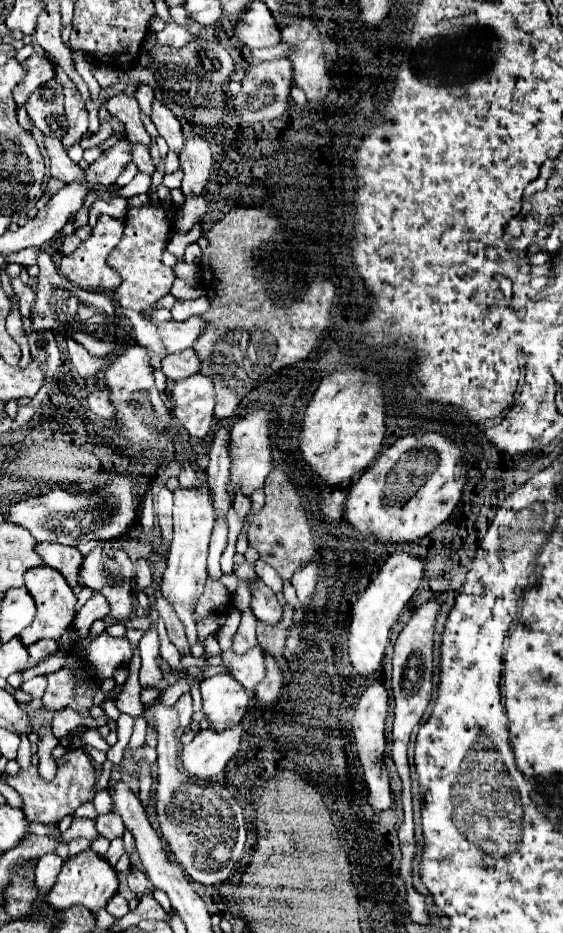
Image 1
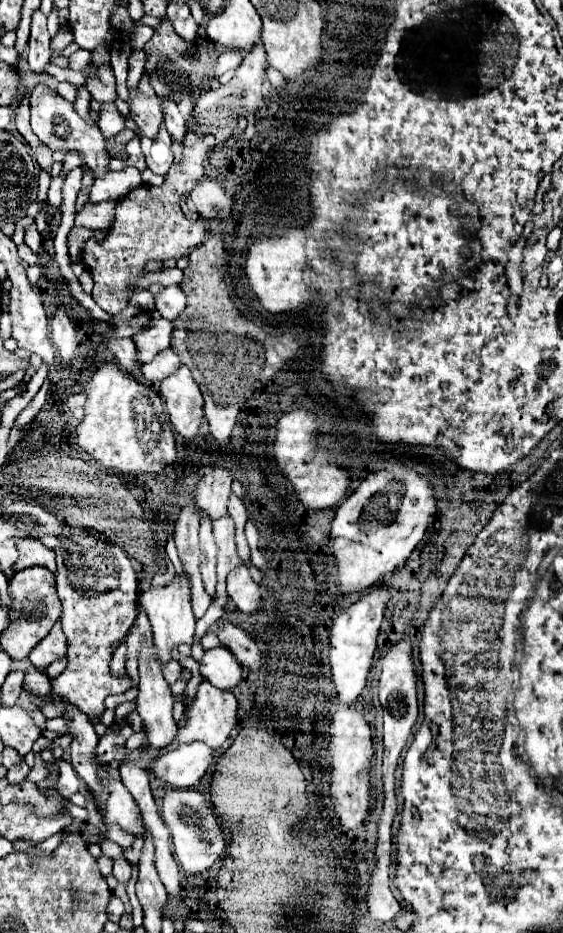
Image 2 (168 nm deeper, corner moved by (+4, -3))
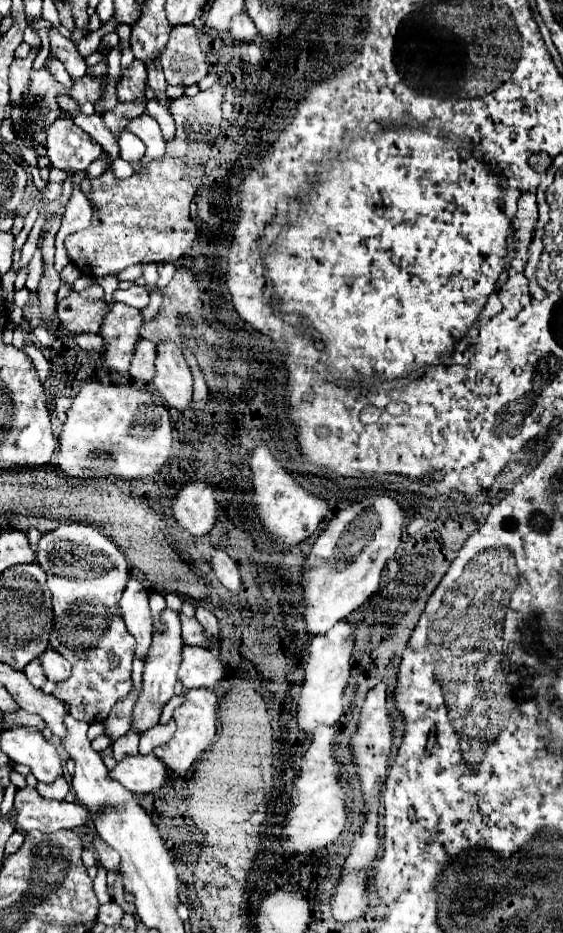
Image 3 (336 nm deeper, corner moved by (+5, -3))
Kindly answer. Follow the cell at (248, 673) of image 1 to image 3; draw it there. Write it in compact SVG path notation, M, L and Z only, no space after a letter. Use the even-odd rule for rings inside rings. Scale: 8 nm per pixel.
M186 645L182 651L182 663L178 671L178 679L186 689L192 687L214 687L218 681L226 679L230 669L222 663L222 659L204 647Z

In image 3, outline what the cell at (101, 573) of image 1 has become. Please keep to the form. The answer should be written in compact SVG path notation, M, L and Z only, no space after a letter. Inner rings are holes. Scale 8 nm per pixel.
M66 523L66 525L60 525L58 529L54 529L54 531L46 533L46 535L42 535L42 539L40 539L40 543L38 543L38 565L40 565L40 567L46 571L46 575L48 575L46 585L48 585L48 589L52 591L52 603L54 603L54 627L52 627L52 631L50 631L50 645L52 645L58 653L62 653L62 655L72 663L72 675L56 685L54 695L70 705L70 709L72 709L70 715L72 715L74 719L86 721L86 723L100 723L100 721L106 721L106 717L108 717L112 705L114 705L116 701L124 699L124 697L130 693L130 689L132 689L134 639L132 639L132 635L128 633L128 629L124 627L124 619L122 619L122 615L120 615L120 595L124 593L124 587L126 587L128 579L130 579L128 561L126 561L126 557L120 553L120 549L116 547L116 543L110 541L110 539L108 539L106 535L102 535L100 531L96 531L96 529L92 529L90 525L84 525L84 523Z

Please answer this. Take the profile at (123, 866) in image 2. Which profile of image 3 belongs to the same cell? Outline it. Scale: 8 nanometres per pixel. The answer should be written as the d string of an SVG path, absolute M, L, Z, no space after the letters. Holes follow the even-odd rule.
M94 837L94 849L98 853L100 863L108 869L108 871L120 871L120 855L116 855L116 851L112 847L108 847L100 837Z

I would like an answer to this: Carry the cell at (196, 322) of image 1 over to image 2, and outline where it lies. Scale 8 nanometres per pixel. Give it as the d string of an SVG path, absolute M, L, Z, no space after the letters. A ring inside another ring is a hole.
M151 319L139 333L133 335L137 345L137 363L149 363L157 351L169 347L171 339L171 321L167 319Z

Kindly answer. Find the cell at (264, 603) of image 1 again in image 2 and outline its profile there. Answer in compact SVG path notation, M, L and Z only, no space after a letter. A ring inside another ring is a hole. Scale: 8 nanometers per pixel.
M245 565L235 567L227 575L227 593L235 601L239 611L243 611L245 615L251 615L257 611L257 605L261 601L261 589L251 579L251 573Z

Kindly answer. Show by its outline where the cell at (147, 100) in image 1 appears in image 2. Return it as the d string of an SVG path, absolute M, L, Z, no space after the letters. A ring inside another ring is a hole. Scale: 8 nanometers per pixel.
M133 51L129 57L129 77L127 77L127 87L135 89L145 67L145 53L143 51Z

